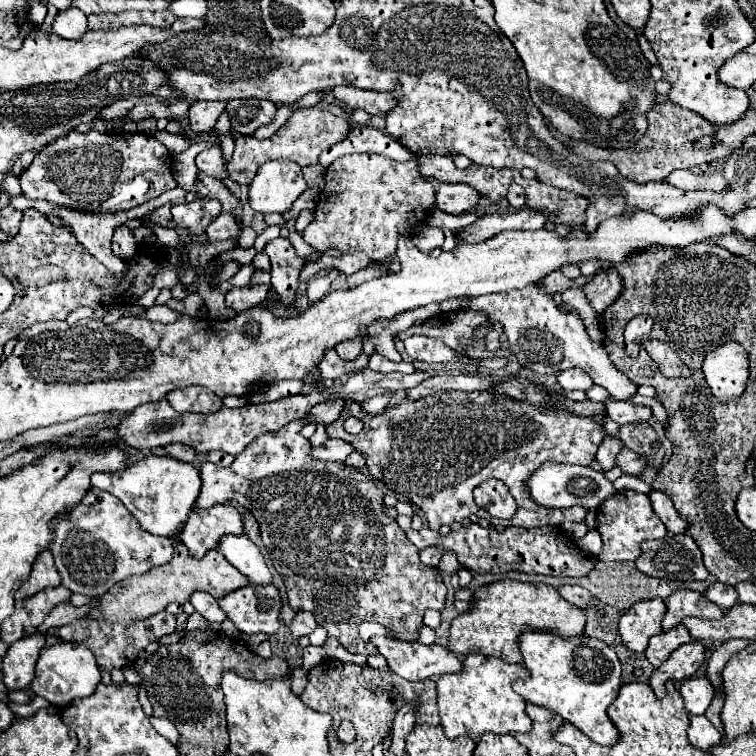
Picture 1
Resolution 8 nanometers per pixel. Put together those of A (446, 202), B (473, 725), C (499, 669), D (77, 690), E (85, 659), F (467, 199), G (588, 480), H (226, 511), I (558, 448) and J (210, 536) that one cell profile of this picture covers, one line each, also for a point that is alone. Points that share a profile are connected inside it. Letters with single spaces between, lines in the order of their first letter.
A F
B C
D E
G
H J
I

